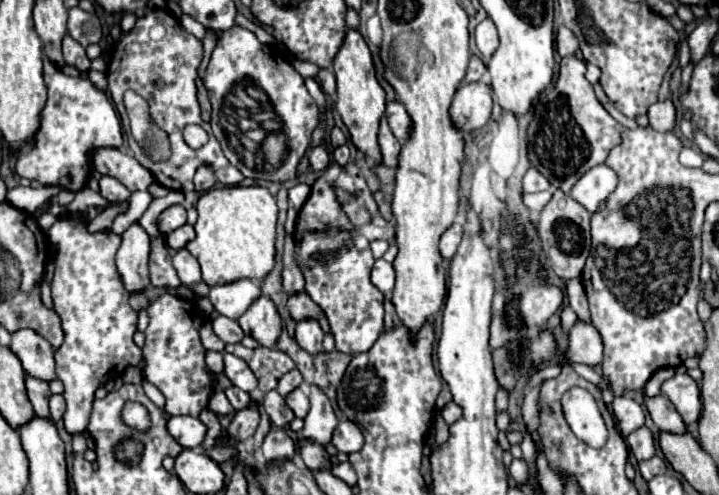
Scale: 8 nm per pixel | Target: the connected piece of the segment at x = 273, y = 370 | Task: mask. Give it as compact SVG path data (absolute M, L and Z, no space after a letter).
M228 344L224 352L230 352L248 362L250 370L258 378L258 388L262 392L274 390L278 386L278 380L296 366L292 358L278 348L258 346L254 350L246 350L242 344Z

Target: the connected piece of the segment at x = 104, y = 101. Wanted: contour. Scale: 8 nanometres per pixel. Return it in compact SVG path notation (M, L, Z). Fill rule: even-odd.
M44 60L44 82L48 86L48 102L42 110L42 126L36 134L36 144L22 148L16 172L42 186L60 186L76 192L88 182L90 152L102 146L122 146L122 126L108 96L90 80L66 76L54 62Z

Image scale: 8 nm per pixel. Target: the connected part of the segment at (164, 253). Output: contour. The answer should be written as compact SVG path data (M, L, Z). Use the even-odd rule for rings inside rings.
M158 234L152 240L152 252L150 252L148 272L150 272L150 284L152 286L178 288L182 284L178 280L178 276L176 276L176 270L172 266L172 258L170 258L168 246L164 244L164 236L162 234Z

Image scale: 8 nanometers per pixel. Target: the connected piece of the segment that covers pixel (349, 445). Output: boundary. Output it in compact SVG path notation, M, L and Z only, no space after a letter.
M342 420L336 430L334 430L334 436L332 436L332 444L340 450L340 452L346 452L346 454L352 454L352 452L358 452L364 444L364 436L362 436L362 430L358 428L358 424L350 422L350 420Z

